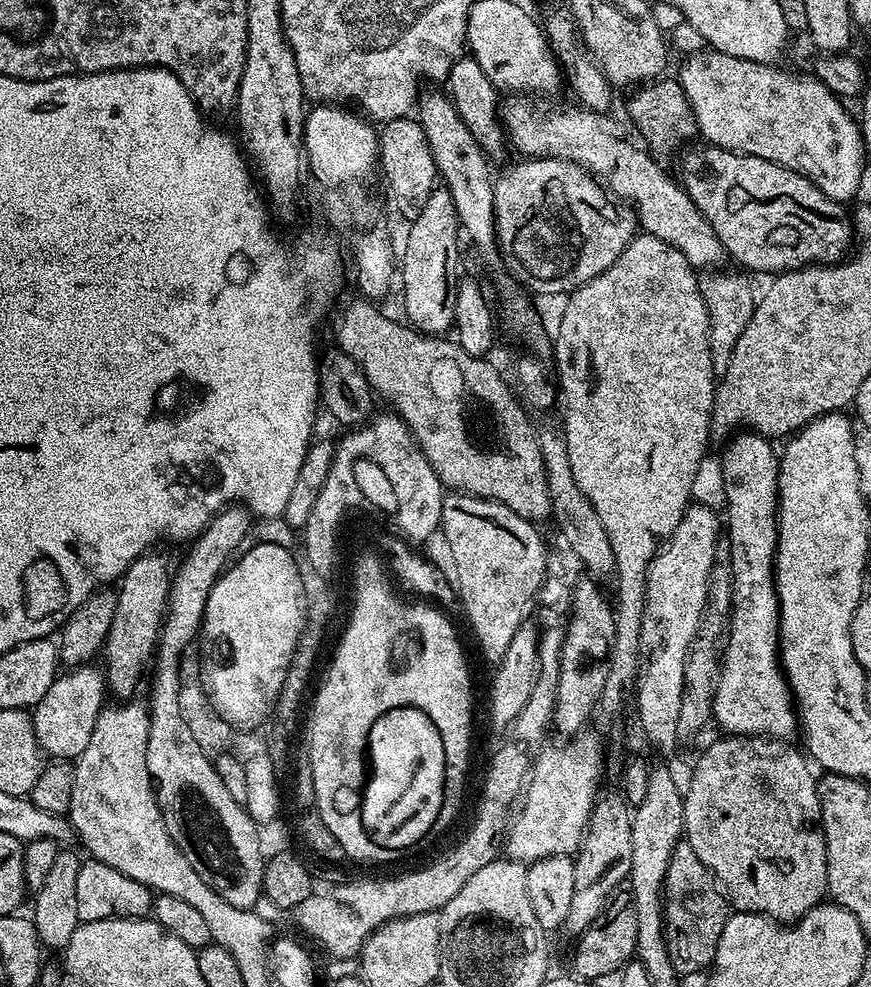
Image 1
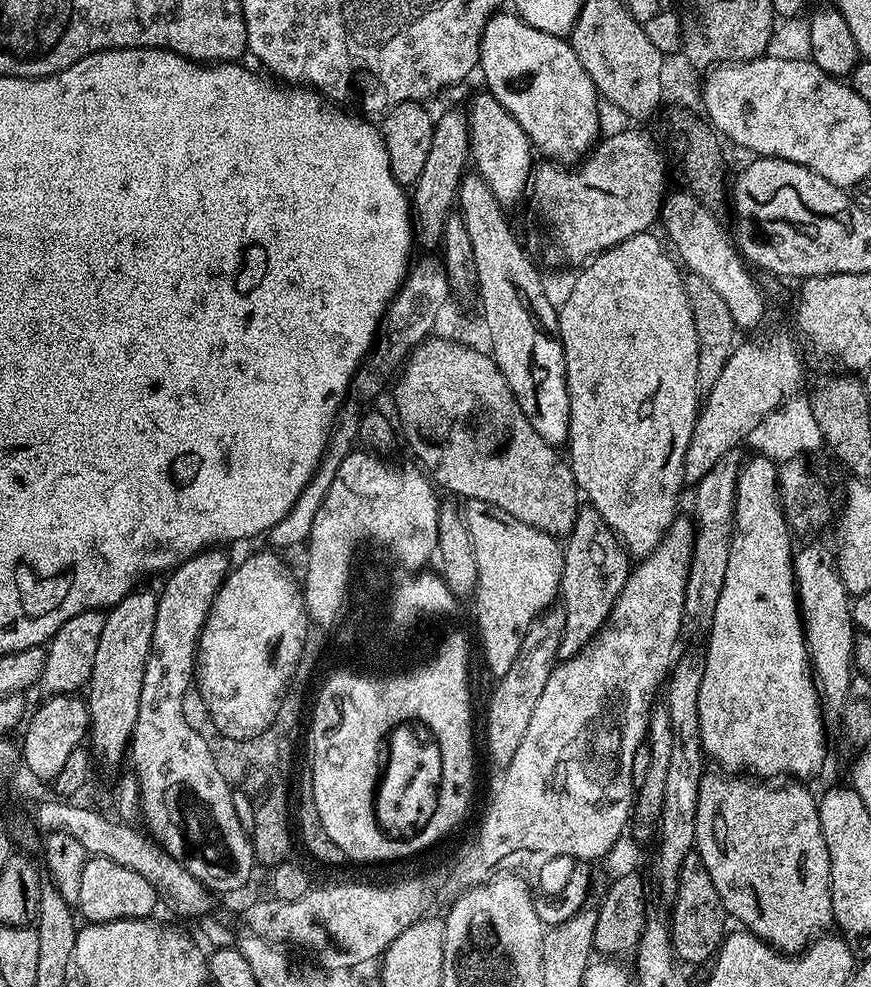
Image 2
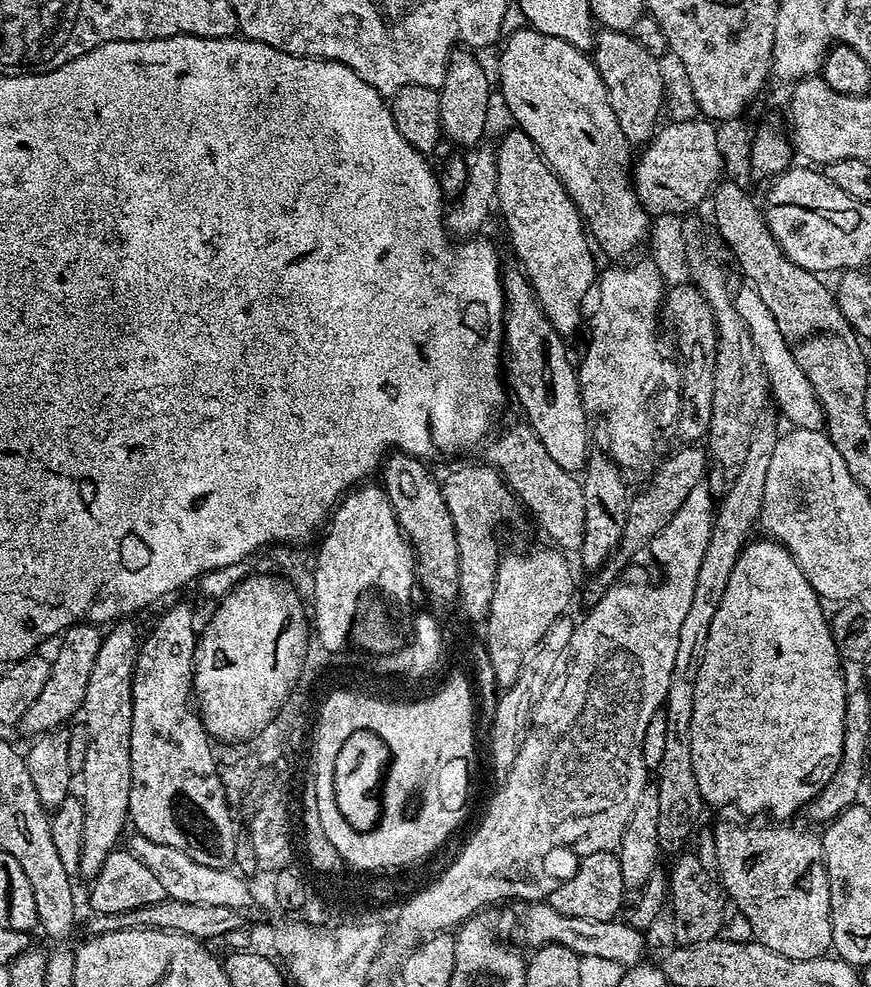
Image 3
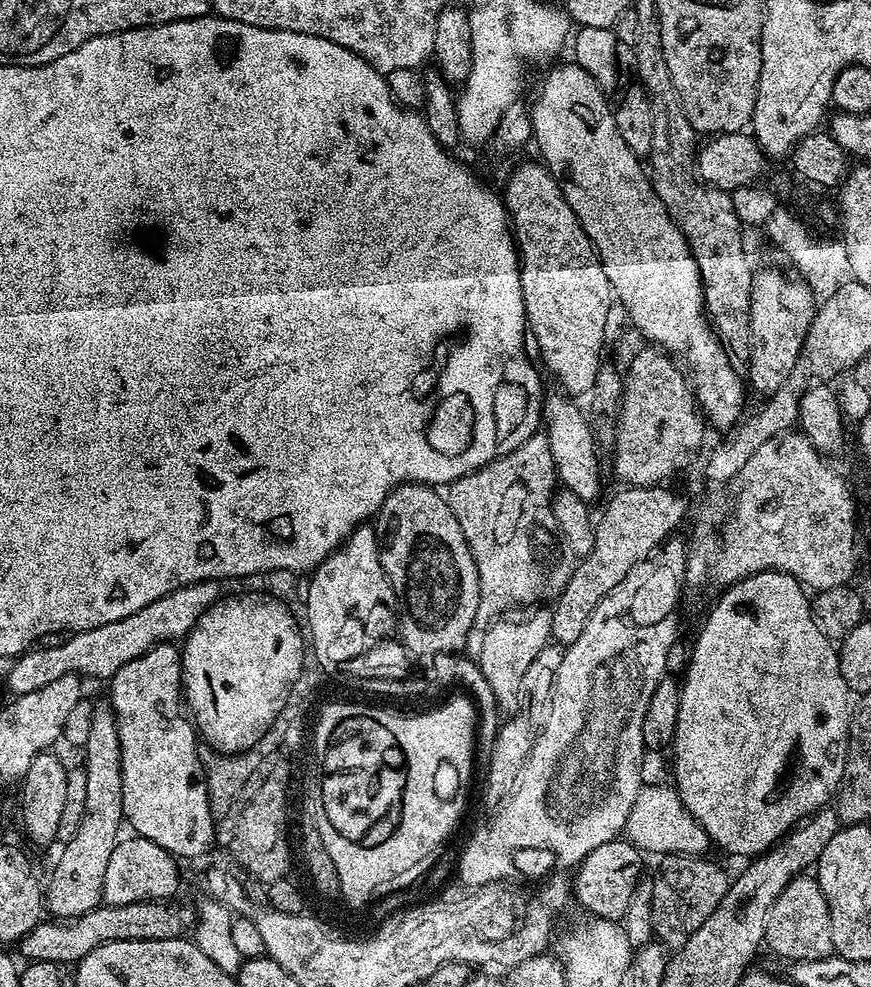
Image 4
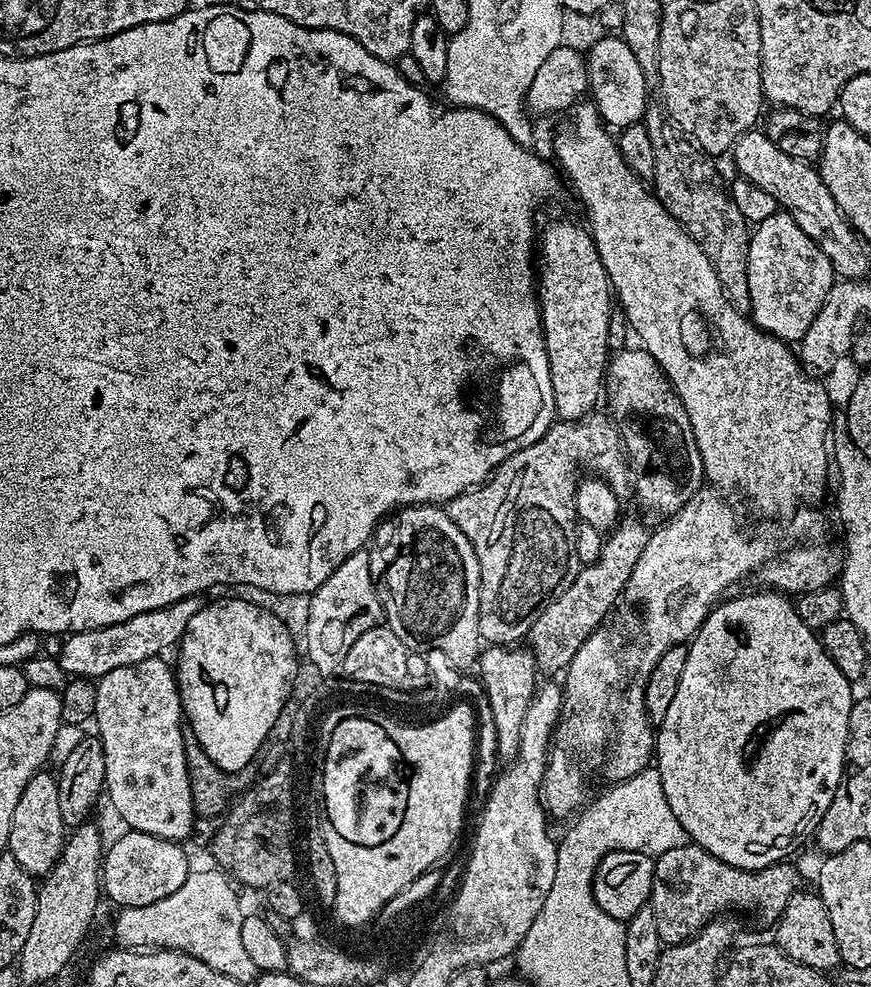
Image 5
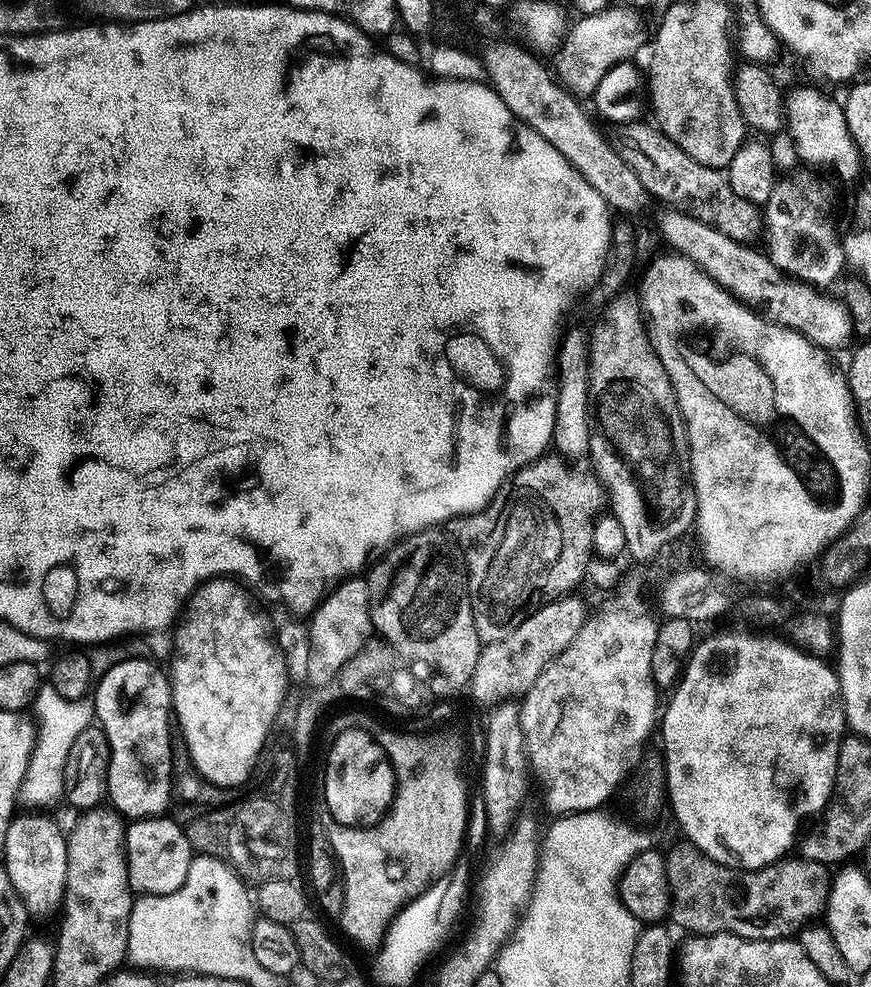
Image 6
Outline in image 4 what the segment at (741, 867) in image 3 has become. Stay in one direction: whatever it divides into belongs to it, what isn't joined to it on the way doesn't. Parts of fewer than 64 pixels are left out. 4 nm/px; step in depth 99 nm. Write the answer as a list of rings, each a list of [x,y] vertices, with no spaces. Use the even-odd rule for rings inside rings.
[[[815,875],[796,876],[778,894],[768,915],[764,939],[787,962],[817,960],[833,955],[834,934],[830,930],[830,910]]]

